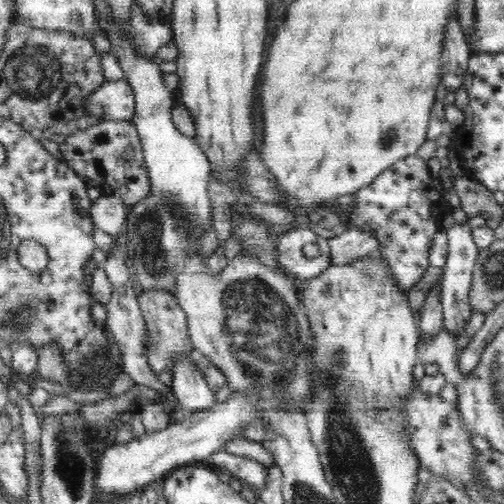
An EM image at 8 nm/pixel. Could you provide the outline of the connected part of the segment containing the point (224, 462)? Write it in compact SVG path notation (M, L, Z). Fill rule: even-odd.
M224 449L203 459L201 464L205 464L205 466L213 464L220 466L220 468L226 468L234 478L255 492L260 492L266 482L268 466L248 457L228 453Z

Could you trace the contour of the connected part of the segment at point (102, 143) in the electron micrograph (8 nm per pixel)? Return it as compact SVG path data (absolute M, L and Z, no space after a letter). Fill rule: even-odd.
M75 132L59 146L59 158L84 180L88 189L95 188L101 195L120 197L128 210L150 192L150 177L144 166L143 150L138 140L86 140L86 132Z

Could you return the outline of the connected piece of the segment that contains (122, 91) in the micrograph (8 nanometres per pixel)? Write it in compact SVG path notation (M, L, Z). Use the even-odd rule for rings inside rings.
M124 79L118 82L107 82L86 98L87 116L96 116L104 121L131 121L135 116L135 96L130 84Z

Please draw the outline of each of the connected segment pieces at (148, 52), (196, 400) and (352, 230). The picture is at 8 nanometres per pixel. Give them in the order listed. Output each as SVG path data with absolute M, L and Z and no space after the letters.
M134 4L130 12L130 35L143 58L155 58L160 47L173 41L173 29L162 19L149 20Z
M190 354L184 360L172 362L168 368L173 376L170 390L177 397L183 409L190 413L209 409L215 401L215 394L202 371L197 367L197 360L200 354Z
M350 227L341 235L329 238L330 265L345 265L378 251L378 237L362 227Z

